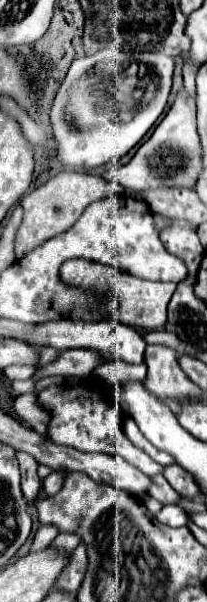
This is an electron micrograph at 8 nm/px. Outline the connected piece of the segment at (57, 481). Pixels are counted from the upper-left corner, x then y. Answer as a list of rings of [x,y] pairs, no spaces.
[[[55,471],[43,481],[43,491],[51,497],[51,495],[55,495],[57,491],[61,489],[61,475],[57,475]]]

